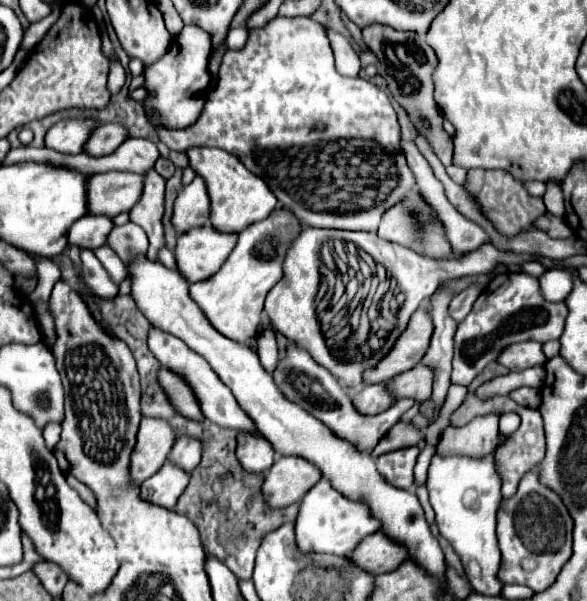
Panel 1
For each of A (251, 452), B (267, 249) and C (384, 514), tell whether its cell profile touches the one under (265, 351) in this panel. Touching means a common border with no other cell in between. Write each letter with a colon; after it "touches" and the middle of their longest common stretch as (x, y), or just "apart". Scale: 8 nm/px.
A: apart
B: touches (257, 331)
C: touches (260, 362)

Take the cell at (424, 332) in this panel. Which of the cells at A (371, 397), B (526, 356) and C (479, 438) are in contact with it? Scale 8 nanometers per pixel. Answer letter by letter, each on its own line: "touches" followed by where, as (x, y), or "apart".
A: touches (376, 382)
B: apart
C: apart

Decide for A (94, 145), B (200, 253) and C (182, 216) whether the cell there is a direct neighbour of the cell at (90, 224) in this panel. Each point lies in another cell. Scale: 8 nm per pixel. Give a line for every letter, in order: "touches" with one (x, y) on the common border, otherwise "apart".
A: apart
B: apart
C: apart

